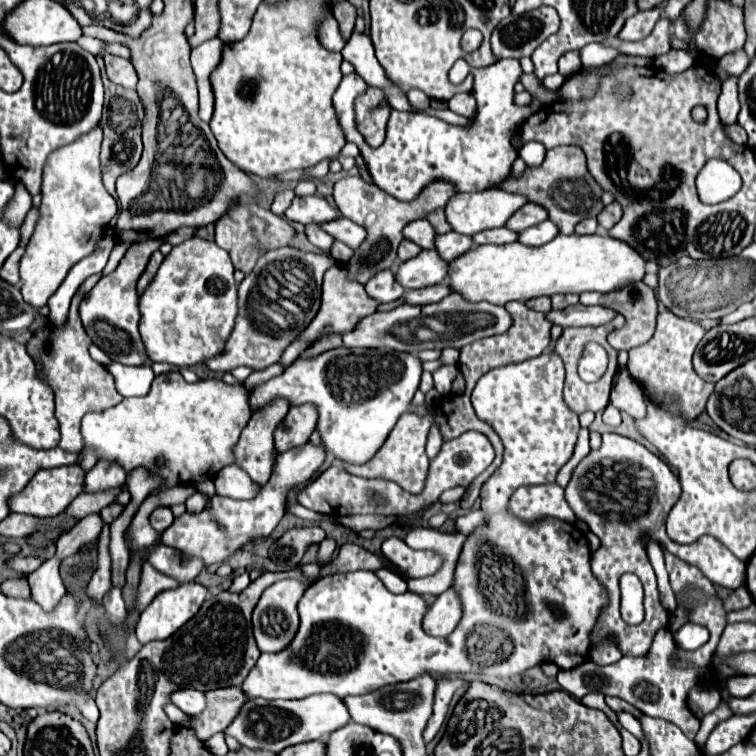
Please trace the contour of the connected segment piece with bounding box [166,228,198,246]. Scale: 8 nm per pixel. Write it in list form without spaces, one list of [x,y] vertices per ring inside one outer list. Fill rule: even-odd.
[[[178,228],[176,232],[168,234],[168,236],[166,236],[166,240],[168,240],[172,246],[176,246],[176,244],[182,244],[184,240],[192,238],[192,236],[196,234],[196,230],[198,230],[198,228]]]

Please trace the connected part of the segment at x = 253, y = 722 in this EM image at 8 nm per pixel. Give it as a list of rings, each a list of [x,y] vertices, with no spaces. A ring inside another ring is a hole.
[[[316,694],[302,700],[248,700],[240,708],[232,724],[224,730],[224,734],[236,738],[242,746],[250,750],[282,752],[284,748],[294,744],[322,740],[348,722],[350,714],[344,702],[332,694]]]

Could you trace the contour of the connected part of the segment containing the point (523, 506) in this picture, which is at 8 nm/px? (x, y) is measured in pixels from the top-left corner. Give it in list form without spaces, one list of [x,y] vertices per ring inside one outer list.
[[[558,484],[528,486],[518,490],[518,496],[510,500],[510,512],[524,522],[536,522],[540,518],[552,516],[564,522],[574,522],[576,516],[564,500],[564,490]]]

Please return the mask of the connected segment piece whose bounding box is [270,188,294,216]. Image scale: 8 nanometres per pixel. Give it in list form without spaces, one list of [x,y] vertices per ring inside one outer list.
[[[286,188],[286,190],[278,192],[278,194],[276,194],[276,198],[274,198],[274,202],[272,202],[272,208],[270,208],[270,210],[272,210],[274,214],[282,216],[282,214],[284,214],[284,210],[290,206],[292,198],[294,198],[294,190],[290,190],[290,188]]]

